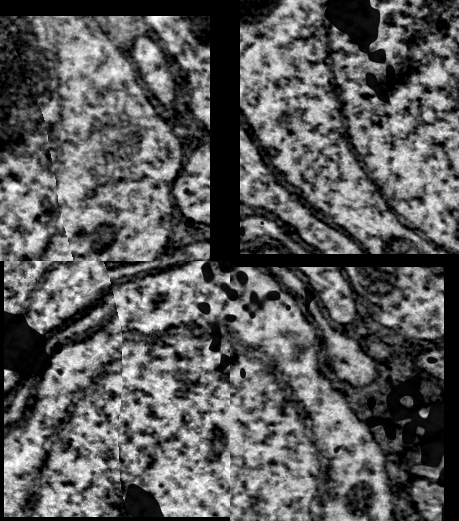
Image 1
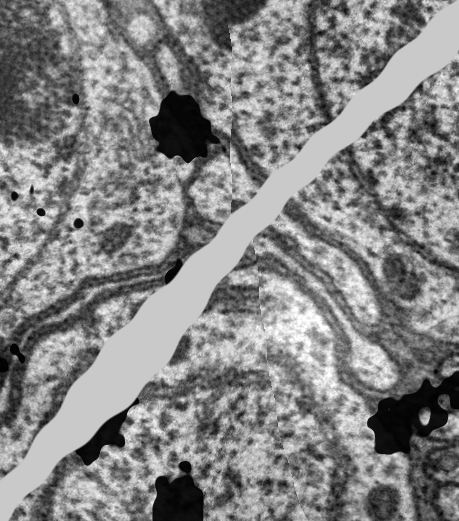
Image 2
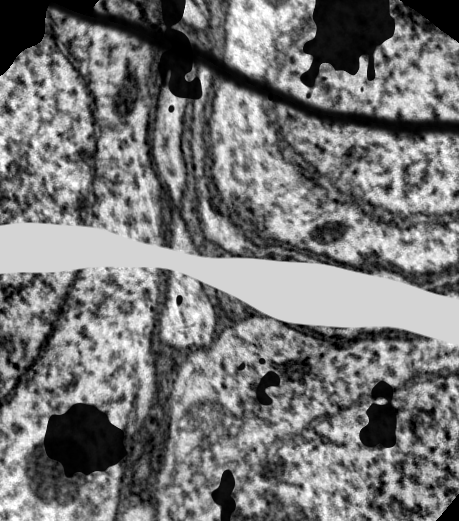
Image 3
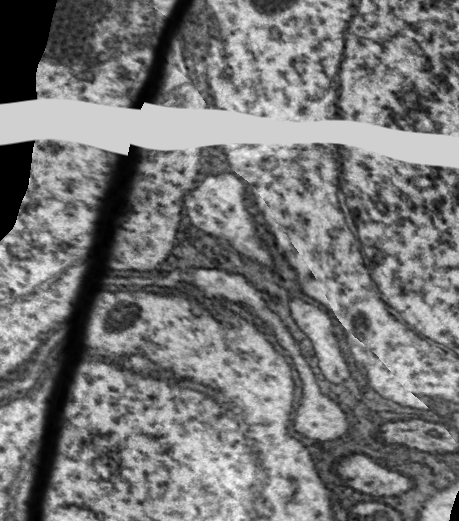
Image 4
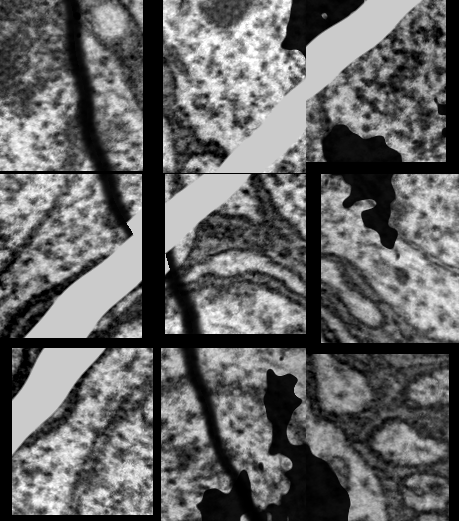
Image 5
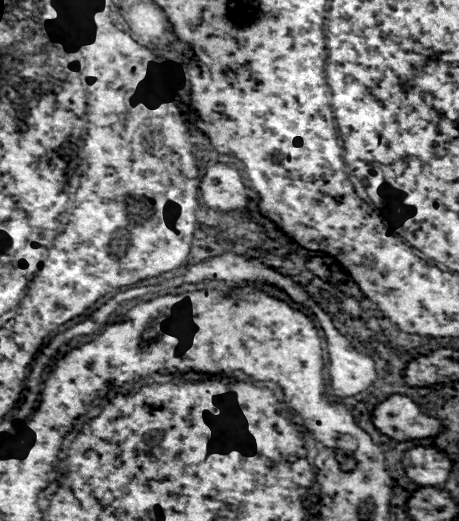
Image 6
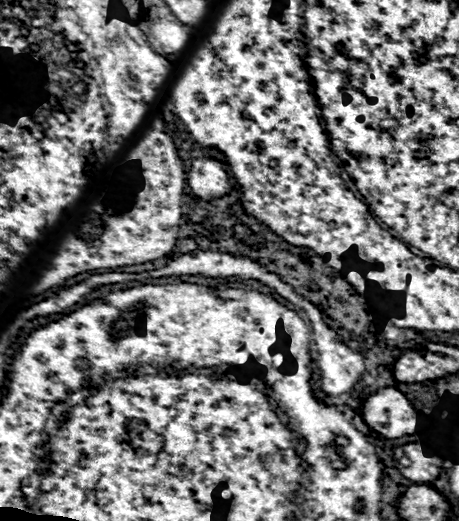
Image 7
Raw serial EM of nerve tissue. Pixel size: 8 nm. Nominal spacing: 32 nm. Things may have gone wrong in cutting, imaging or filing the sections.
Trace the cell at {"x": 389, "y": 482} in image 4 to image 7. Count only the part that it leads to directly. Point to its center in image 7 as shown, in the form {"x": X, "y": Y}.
{"x": 389, "y": 413}

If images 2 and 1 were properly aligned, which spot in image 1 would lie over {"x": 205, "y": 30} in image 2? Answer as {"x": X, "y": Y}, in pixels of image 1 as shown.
{"x": 186, "y": 26}

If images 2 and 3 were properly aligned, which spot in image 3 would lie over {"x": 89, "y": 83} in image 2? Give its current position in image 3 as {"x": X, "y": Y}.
{"x": 214, "y": 514}

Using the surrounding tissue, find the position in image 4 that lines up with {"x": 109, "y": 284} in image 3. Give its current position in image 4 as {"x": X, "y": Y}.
{"x": 300, "y": 179}

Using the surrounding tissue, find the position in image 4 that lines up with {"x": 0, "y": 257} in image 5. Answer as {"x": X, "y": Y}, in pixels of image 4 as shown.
{"x": 52, "y": 266}

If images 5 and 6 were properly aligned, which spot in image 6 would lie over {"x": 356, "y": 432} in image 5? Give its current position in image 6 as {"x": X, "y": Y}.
{"x": 365, "y": 409}

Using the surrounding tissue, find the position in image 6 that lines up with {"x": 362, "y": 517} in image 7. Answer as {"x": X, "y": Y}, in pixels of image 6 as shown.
{"x": 367, "y": 520}

